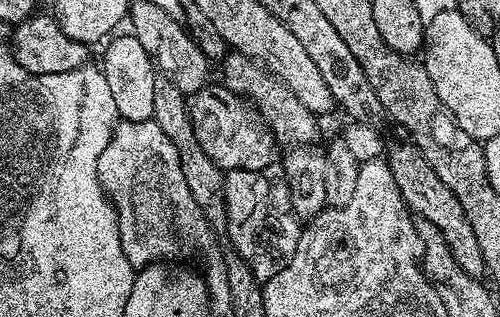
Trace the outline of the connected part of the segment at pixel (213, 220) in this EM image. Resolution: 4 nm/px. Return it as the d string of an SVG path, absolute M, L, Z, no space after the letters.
M156 77L153 84L153 112L152 119L158 124L165 136L173 140L177 148L177 156L181 160L181 172L185 172L185 184L189 184L189 192L193 192L193 200L197 200L197 208L205 216L212 231L216 235L223 236L227 233L227 205L225 204L225 184L223 179L225 171L217 168L213 160L205 154L205 148L197 142L197 136L193 132L191 117L187 111L189 102L177 87L165 77Z

